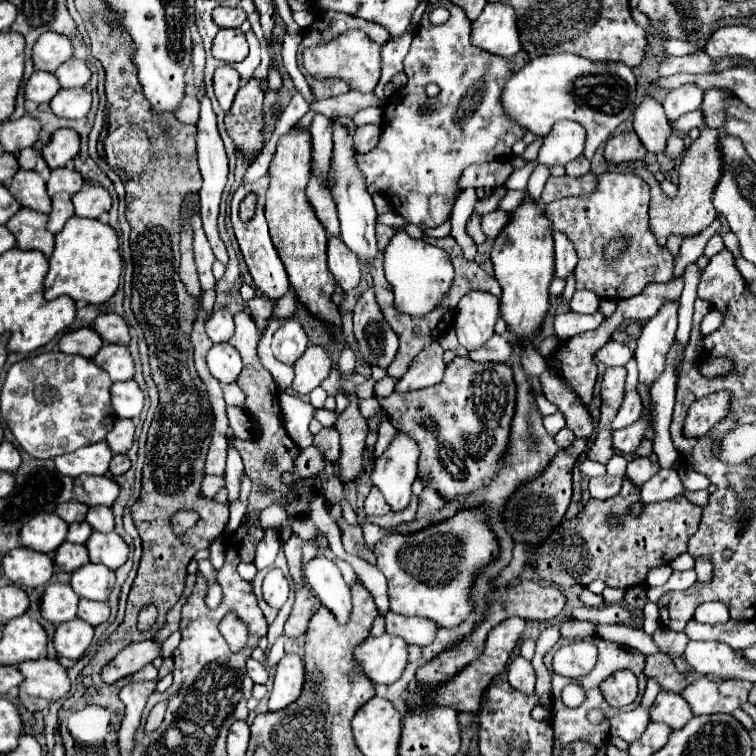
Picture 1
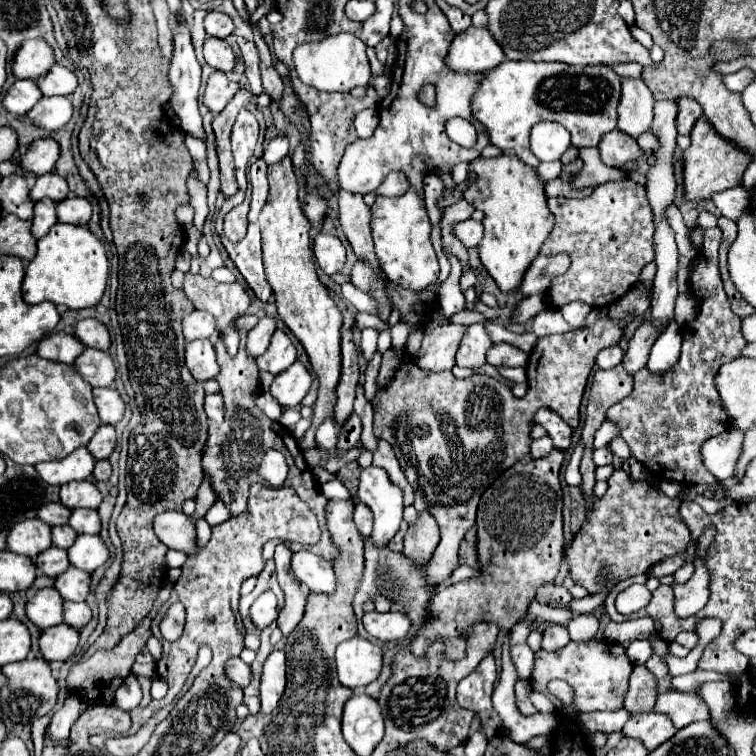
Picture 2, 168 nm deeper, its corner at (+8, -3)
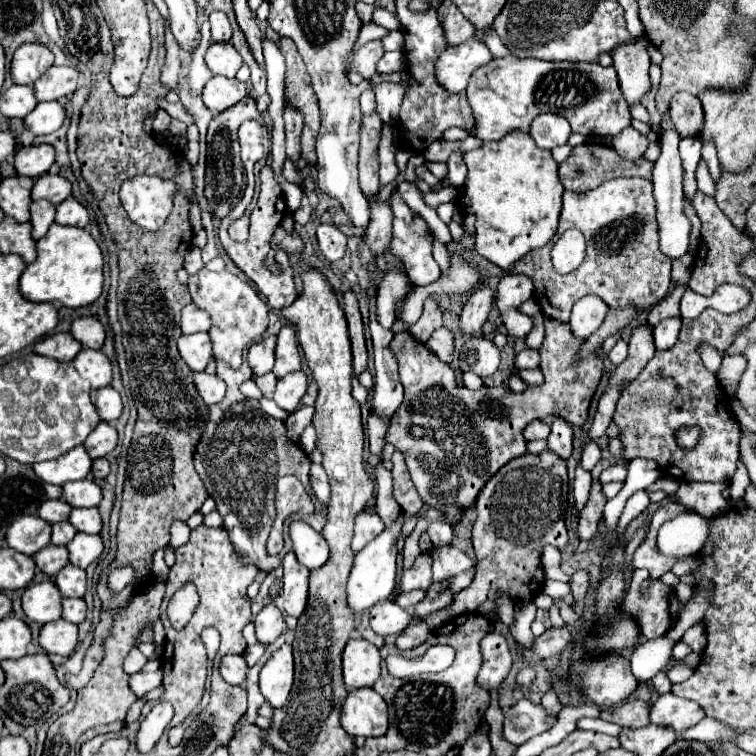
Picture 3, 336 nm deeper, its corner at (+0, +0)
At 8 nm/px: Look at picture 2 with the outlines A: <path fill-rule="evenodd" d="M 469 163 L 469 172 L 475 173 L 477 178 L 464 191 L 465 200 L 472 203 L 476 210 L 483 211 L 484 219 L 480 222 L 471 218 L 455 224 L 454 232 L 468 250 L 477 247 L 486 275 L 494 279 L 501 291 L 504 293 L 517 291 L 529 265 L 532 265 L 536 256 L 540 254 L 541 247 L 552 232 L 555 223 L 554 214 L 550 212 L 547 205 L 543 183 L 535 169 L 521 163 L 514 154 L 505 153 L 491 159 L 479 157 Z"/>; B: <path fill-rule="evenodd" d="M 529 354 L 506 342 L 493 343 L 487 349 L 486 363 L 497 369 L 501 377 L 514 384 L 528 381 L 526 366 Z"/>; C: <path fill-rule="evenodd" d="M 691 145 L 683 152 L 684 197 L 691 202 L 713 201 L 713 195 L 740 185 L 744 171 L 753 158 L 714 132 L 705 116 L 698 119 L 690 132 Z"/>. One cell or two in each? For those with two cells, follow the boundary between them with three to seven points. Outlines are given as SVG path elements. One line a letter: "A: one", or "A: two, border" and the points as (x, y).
A: two, border (481, 221), (482, 235), (477, 246)
B: two, border (496, 367), (523, 366), (525, 368)
C: one

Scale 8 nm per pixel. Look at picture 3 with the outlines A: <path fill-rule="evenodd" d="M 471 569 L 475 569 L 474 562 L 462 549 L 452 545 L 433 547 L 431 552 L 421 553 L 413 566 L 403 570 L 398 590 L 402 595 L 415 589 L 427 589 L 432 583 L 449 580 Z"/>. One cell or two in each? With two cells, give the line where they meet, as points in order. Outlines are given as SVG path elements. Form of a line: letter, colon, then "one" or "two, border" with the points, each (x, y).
A: two, border (430, 552), (432, 567), (433, 582)

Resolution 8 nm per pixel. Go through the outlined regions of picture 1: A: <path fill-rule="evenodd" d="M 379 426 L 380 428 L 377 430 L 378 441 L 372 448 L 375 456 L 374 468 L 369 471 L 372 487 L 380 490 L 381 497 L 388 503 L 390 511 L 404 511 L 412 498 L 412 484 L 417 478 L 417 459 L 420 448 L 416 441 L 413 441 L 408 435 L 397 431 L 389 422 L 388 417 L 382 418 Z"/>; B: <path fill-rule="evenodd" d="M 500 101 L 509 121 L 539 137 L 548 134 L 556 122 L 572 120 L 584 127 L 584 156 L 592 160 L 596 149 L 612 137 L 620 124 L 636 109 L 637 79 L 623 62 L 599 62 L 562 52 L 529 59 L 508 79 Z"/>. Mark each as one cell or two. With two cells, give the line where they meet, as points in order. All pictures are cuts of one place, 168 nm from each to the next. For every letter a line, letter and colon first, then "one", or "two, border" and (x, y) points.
A: two, border (398, 431), (390, 444), (375, 458)
B: one

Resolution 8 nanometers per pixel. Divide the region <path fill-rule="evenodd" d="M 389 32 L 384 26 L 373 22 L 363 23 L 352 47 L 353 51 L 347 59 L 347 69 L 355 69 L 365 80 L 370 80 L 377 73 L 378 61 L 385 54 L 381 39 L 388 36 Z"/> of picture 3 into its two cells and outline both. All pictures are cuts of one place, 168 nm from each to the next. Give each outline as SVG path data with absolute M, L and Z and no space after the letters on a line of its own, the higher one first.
M373 22L363 23L359 31L359 36L356 39L357 41L352 47L352 52L356 52L359 48L362 47L362 45L367 44L367 42L371 42L373 40L381 40L385 38L386 36L388 36L389 32L390 31L387 30L387 28L384 28L384 26L378 26Z
M373 40L352 52L347 59L347 69L355 69L365 80L376 74L378 61L384 56L385 50L381 40Z

